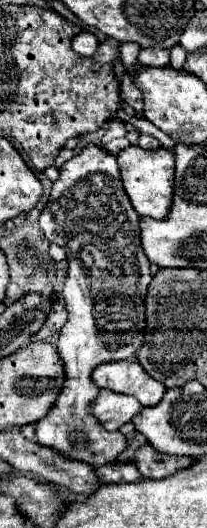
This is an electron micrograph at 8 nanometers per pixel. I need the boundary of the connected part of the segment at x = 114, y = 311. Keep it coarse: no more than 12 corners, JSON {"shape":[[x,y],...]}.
{"shape":[[116,157],[60,167],[40,225],[64,247],[66,381],[38,445],[126,449],[90,375],[144,343],[152,281]]}

